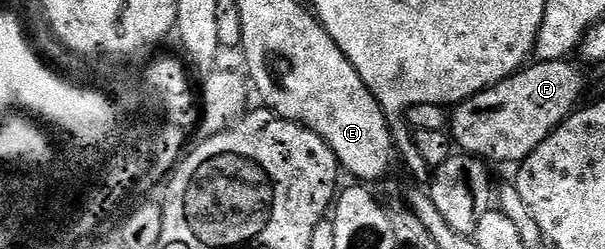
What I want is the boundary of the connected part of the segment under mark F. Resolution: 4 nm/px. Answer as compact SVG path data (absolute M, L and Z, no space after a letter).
M564 59L556 62L540 60L527 63L499 84L494 84L480 94L453 105L448 116L448 132L453 143L457 146L459 144L462 147L459 149L463 153L479 157L487 162L499 160L500 163L511 164L511 166L521 164L528 158L528 154L532 154L532 150L536 150L536 146L540 146L540 142L544 142L552 135L570 117L571 112L583 103L582 95L586 92L586 76L576 65L570 63L574 62Z

